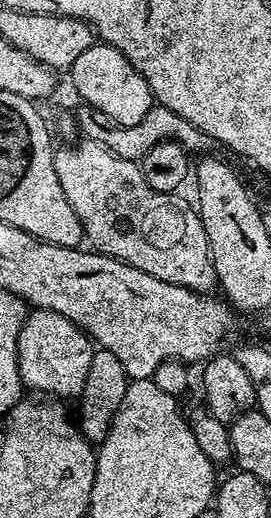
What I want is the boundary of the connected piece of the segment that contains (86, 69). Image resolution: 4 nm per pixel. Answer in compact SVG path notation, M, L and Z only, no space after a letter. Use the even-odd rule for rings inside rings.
M94 43L78 59L74 59L70 70L72 85L83 104L92 109L102 111L102 115L110 115L114 123L133 125L142 123L146 111L150 111L154 98L146 79L132 66L132 61L120 51L103 43Z

